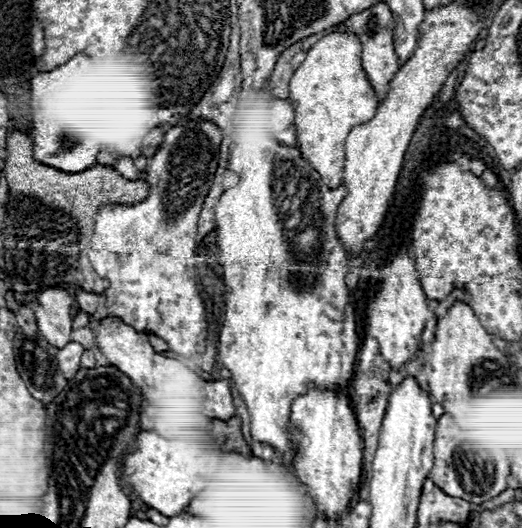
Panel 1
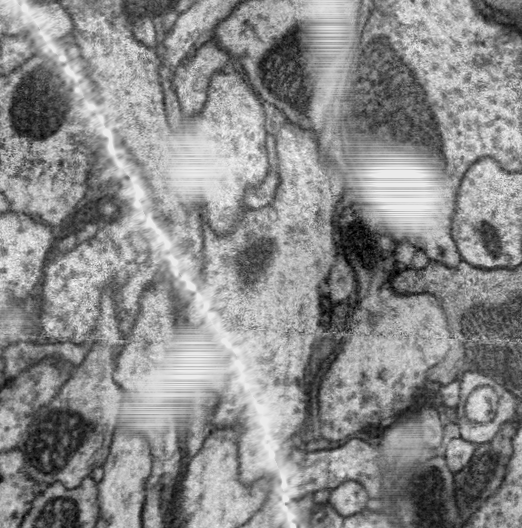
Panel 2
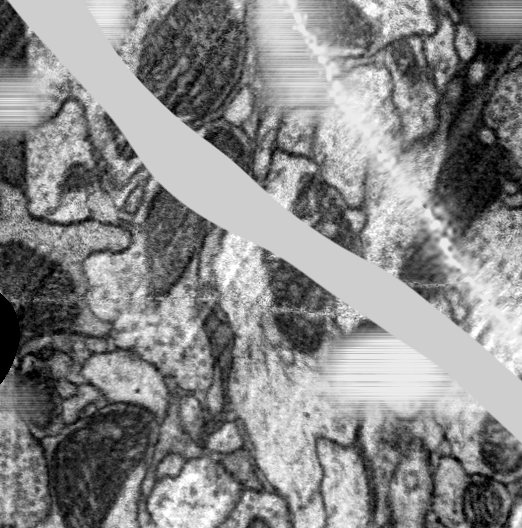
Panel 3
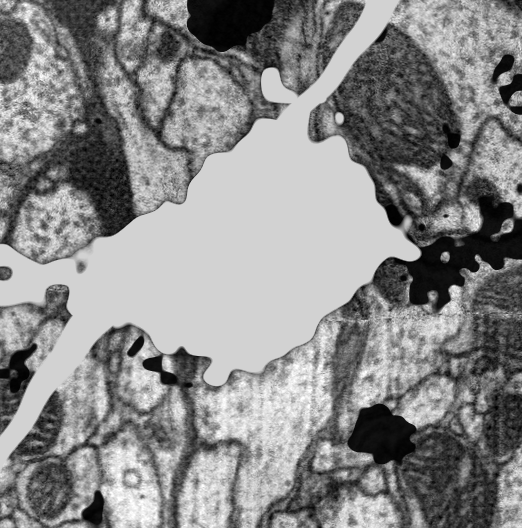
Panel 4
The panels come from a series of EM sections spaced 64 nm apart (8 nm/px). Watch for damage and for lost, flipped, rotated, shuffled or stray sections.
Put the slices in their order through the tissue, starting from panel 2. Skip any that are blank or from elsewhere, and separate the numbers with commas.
2, 1, 4, 3

